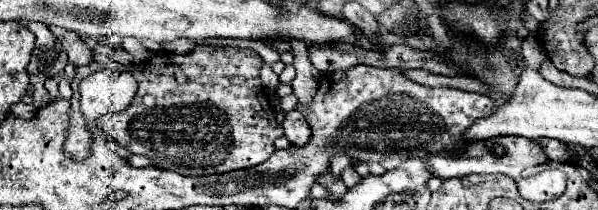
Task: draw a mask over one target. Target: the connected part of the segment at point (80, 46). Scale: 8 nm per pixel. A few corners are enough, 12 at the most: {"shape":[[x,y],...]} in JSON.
{"shape":[[50,25],[76,67],[92,61],[92,51],[78,35]]}

